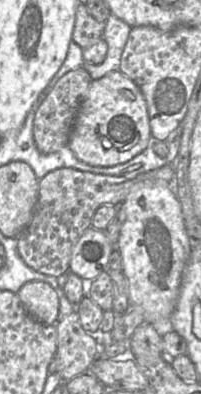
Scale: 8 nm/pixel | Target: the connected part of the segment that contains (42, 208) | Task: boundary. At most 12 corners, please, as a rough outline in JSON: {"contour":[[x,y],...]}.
{"contour":[[171,163],[133,179],[59,168],[39,180],[16,238],[31,269],[70,271],[101,205],[170,182]]}

